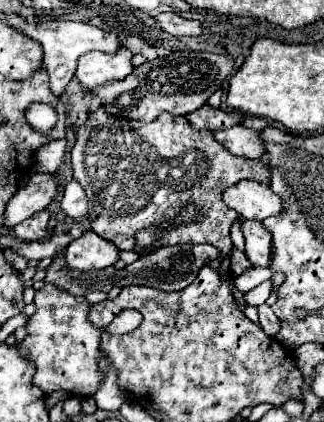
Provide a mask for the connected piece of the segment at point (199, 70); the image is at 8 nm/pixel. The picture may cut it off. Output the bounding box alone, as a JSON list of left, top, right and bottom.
[88,51,234,123]

